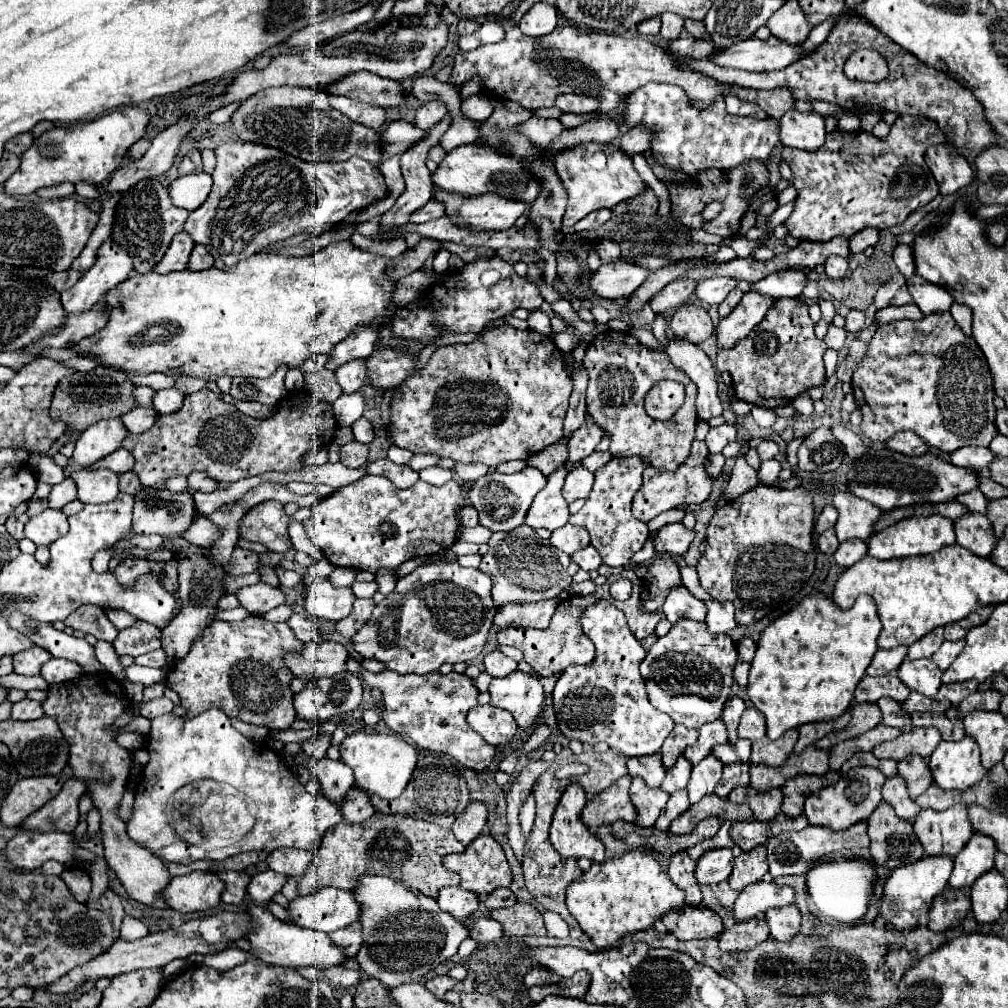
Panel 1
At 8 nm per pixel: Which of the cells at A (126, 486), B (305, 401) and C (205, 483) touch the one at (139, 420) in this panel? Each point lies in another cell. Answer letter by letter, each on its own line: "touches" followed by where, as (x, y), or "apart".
A: apart
B: touches (144, 430)
C: apart

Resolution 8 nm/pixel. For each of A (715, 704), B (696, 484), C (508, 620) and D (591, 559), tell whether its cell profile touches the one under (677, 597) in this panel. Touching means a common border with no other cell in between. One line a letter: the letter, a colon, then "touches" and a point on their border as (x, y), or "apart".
A: touches (689, 618)
B: apart
C: apart
D: apart

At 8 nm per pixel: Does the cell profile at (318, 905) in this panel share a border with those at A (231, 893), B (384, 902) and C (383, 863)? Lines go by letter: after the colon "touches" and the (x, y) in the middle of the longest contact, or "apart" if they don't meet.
A: apart
B: touches (359, 902)
C: touches (322, 888)

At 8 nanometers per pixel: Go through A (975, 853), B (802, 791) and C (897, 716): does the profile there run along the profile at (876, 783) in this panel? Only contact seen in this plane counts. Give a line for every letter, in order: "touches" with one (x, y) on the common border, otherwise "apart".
A: apart
B: touches (818, 790)
C: apart

